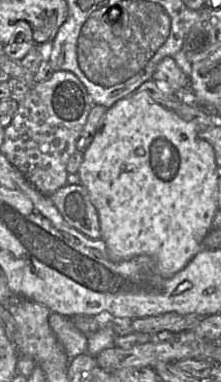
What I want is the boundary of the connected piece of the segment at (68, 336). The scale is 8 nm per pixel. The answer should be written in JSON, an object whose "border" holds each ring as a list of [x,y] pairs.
{"border":[[[51,312],[49,325],[70,360],[87,353],[87,336],[74,325],[71,317]]]}

